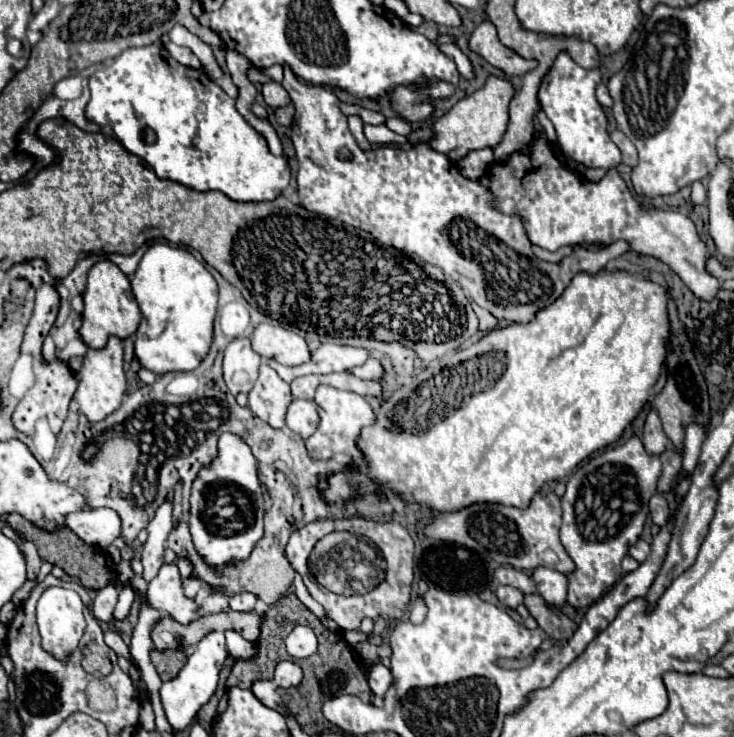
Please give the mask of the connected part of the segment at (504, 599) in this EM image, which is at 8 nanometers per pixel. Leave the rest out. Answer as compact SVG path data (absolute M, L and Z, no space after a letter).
M508 585L498 587L496 596L502 605L512 607L512 609L516 609L516 607L522 603L522 599L524 599L524 595L522 595L516 587L508 587Z

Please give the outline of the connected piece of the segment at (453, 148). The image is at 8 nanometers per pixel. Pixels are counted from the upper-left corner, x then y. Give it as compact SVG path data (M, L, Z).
M490 75L482 89L478 89L470 97L458 101L448 113L444 113L434 123L436 137L430 141L432 149L436 149L444 155L450 153L450 161L460 161L472 149L484 149L484 147L494 149L506 133L508 119L510 119L508 105L514 95L516 95L516 91L508 79L500 79L500 77Z

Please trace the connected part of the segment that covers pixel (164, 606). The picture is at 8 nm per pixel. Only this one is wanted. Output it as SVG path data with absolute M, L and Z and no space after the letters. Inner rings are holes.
M164 563L160 567L158 575L148 583L146 595L148 595L148 603L152 603L152 607L168 613L182 625L188 625L190 621L194 621L198 617L196 601L184 595L178 565Z

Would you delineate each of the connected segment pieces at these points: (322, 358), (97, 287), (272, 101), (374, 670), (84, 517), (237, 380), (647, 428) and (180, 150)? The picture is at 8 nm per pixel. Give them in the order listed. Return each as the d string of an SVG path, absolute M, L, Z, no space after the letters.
M320 335L321 345L312 353L312 359L308 363L296 365L296 367L286 367L280 365L276 361L268 361L276 373L284 379L284 381L292 381L300 375L308 375L308 373L336 373L336 371L350 371L352 367L364 365L366 359L370 357L370 353L362 347L350 347L350 345L342 345L336 341L326 341L326 335Z
M108 259L98 261L88 271L88 285L84 291L84 313L82 313L82 327L80 327L80 335L84 343L92 349L102 349L110 335L126 339L136 333L140 319L142 315L136 299L132 297L128 277L112 261Z
M268 81L262 87L262 97L264 97L264 103L272 109L284 107L284 105L290 103L290 95L286 93L286 89L280 83L274 83L274 81Z
M372 661L368 667L368 683L370 683L370 689L374 691L374 695L384 697L384 693L392 685L390 669L382 661Z
M86 509L70 513L66 517L66 527L94 547L108 547L120 537L120 517L114 509Z
M238 337L238 339L232 339L228 343L228 347L224 351L224 381L226 381L226 385L228 385L232 395L238 395L240 391L248 393L252 389L254 381L258 379L260 361L262 361L262 357L258 353L254 353L248 337Z
M650 409L648 415L646 415L642 443L644 443L646 451L652 453L652 455L660 455L660 453L670 445L670 443L668 443L668 437L666 437L664 431L662 431L660 417L658 417L658 413L656 413L654 409Z
M152 43L132 47L96 69L90 77L92 97L86 105L86 119L112 127L114 137L126 151L148 163L160 179L176 181L194 191L220 191L232 201L270 201L276 199L290 183L290 167L284 157L274 157L260 133L236 111L222 87L218 87L204 71L180 65L170 57L164 45Z

